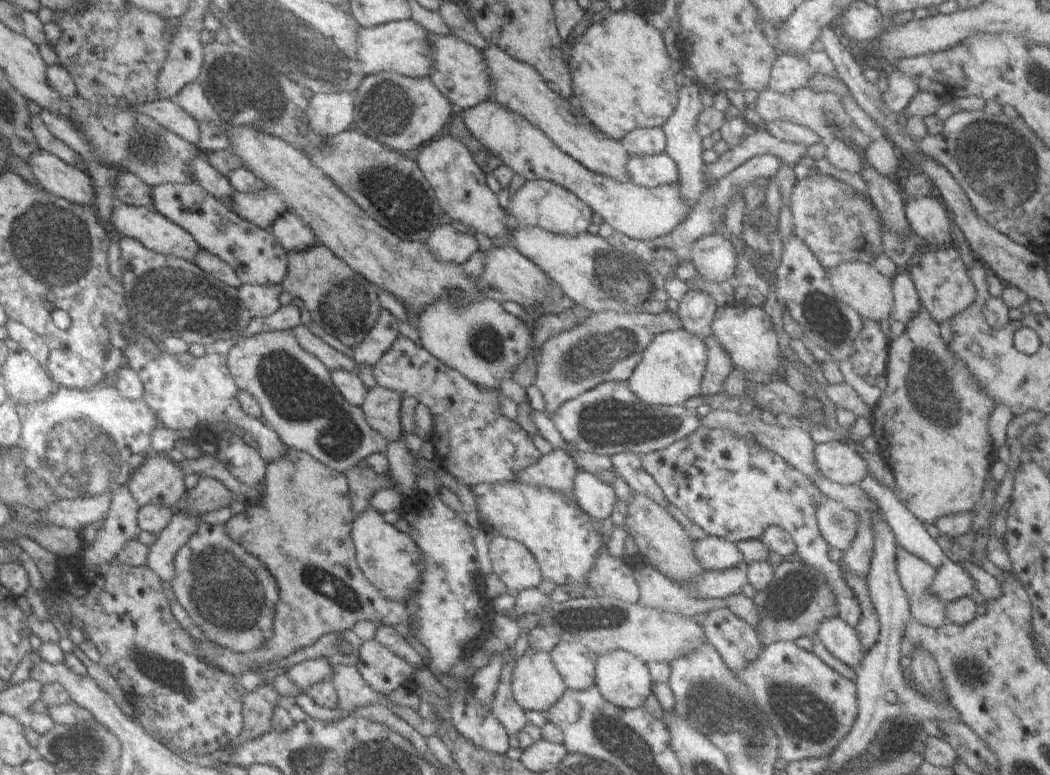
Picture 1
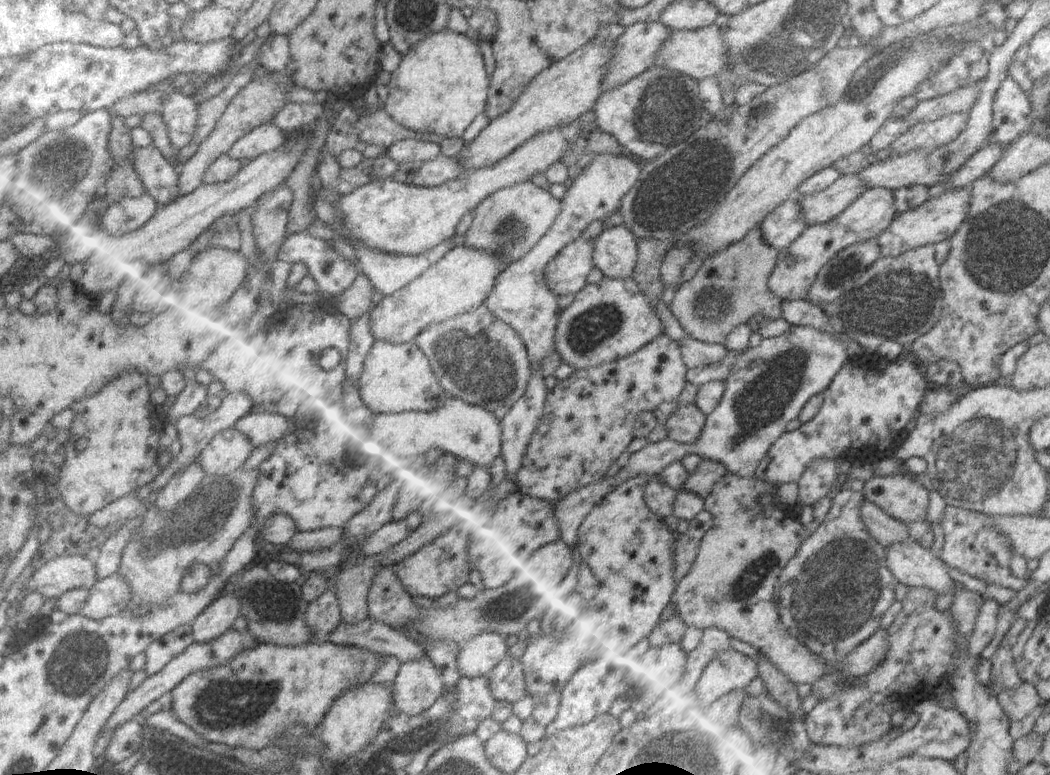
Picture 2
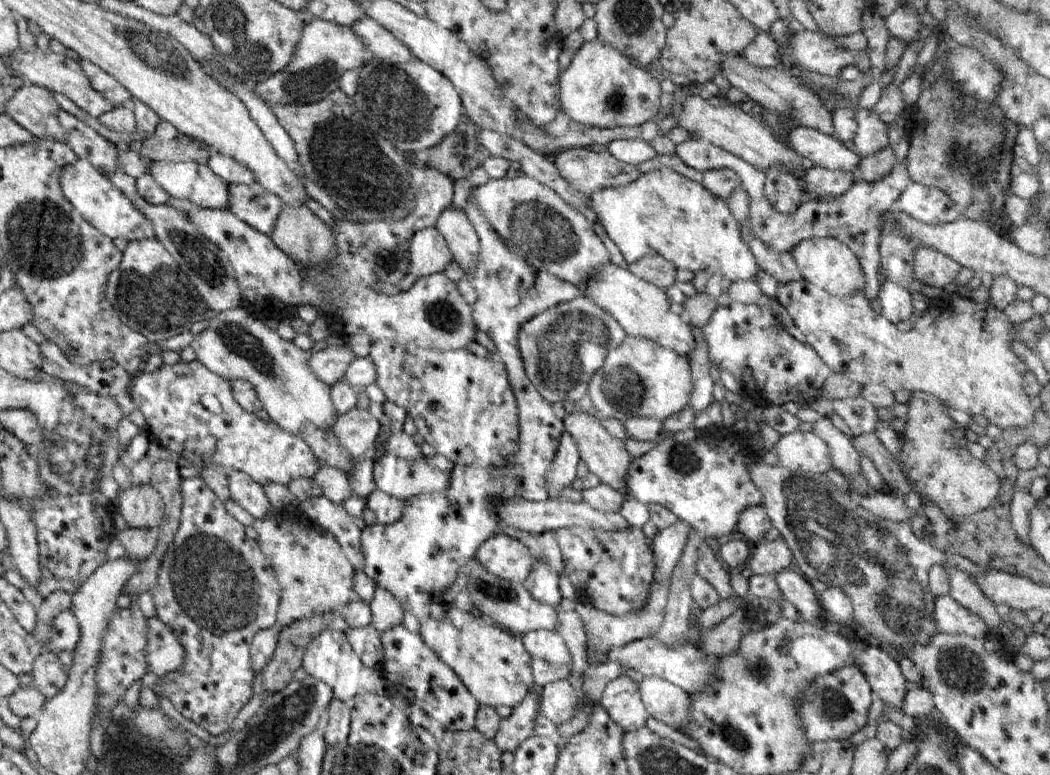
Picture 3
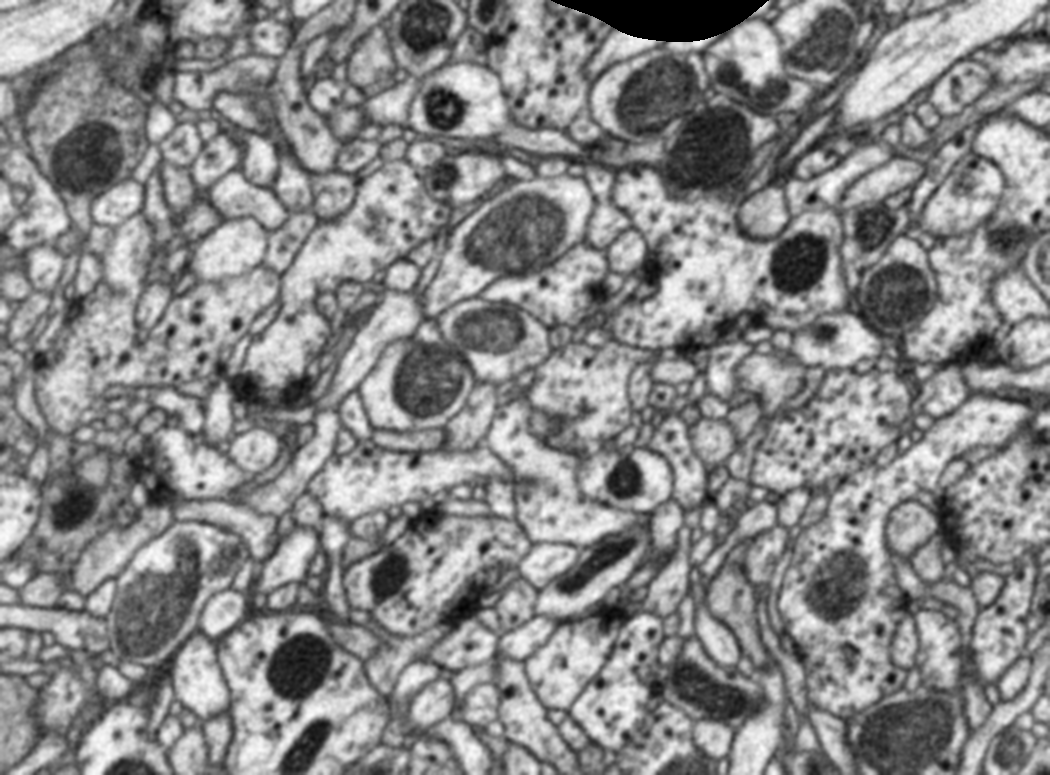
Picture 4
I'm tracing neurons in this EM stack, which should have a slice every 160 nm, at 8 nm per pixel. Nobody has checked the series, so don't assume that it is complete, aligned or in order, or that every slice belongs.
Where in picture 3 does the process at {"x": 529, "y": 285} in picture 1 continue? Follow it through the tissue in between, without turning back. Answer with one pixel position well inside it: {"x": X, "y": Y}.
{"x": 455, "y": 225}

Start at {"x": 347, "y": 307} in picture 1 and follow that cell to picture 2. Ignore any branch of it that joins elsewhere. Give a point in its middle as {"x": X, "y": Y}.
{"x": 730, "y": 287}

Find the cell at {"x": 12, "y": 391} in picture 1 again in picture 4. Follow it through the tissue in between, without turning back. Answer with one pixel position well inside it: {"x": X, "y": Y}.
{"x": 1030, "y": 343}

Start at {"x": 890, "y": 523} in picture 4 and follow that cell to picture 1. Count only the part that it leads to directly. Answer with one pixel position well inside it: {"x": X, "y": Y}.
{"x": 159, "y": 481}

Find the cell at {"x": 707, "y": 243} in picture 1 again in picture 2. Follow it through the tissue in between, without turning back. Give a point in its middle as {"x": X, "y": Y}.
{"x": 332, "y": 275}

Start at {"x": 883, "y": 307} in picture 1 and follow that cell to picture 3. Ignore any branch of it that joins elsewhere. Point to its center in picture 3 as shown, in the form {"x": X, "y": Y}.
{"x": 828, "y": 263}

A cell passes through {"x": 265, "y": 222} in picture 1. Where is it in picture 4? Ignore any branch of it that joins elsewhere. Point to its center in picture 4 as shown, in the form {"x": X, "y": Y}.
{"x": 897, "y": 174}

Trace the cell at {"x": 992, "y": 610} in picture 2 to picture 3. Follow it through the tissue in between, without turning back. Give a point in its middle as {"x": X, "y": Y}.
{"x": 66, "y": 631}

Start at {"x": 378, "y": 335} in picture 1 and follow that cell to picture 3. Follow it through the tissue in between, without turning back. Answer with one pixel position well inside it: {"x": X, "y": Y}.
{"x": 330, "y": 365}

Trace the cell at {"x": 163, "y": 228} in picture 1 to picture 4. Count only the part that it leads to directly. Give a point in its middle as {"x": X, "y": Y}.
{"x": 968, "y": 196}

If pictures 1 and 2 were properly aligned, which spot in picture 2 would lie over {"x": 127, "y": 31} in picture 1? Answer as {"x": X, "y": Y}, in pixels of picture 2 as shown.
{"x": 928, "y": 36}

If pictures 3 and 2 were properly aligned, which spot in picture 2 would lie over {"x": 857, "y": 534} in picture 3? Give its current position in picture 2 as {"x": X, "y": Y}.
{"x": 186, "y": 529}

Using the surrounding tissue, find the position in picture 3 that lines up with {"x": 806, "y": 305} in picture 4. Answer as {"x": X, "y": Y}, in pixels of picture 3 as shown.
{"x": 243, "y": 305}

